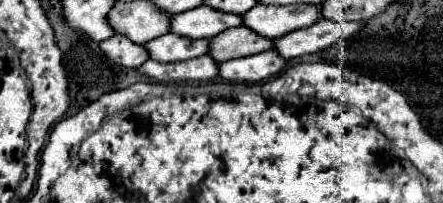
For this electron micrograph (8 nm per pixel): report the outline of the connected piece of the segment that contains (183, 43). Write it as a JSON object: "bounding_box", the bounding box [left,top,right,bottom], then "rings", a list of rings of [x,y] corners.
{"bounding_box":[144,33,210,63],"rings":[[[166,33],[162,37],[156,37],[144,45],[148,49],[150,59],[154,61],[164,61],[164,63],[176,63],[176,61],[186,61],[194,59],[200,55],[208,53],[208,43],[210,41],[196,41],[188,37],[176,37],[172,33]]]}

